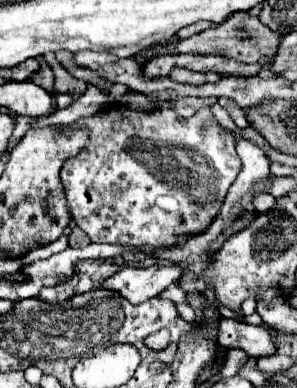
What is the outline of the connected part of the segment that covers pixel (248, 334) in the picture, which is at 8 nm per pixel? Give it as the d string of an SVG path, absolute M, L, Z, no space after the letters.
M220 318L218 344L222 348L240 348L254 358L274 352L274 342L268 330L230 318Z

